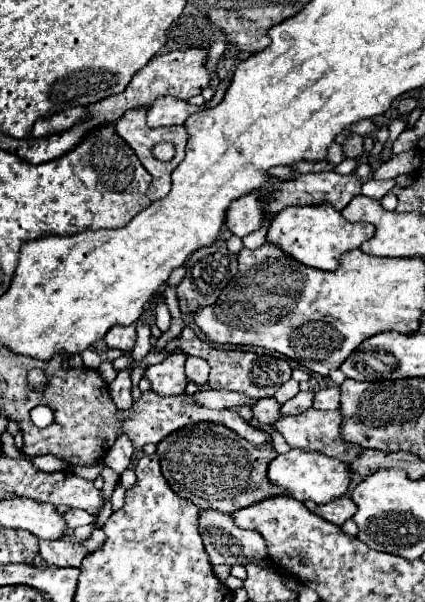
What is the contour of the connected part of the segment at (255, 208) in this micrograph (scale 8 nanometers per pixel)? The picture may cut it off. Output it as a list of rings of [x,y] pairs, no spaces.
[[[258,193],[244,195],[236,199],[226,211],[226,229],[236,237],[246,237],[252,231],[258,231],[262,223],[262,197]]]

